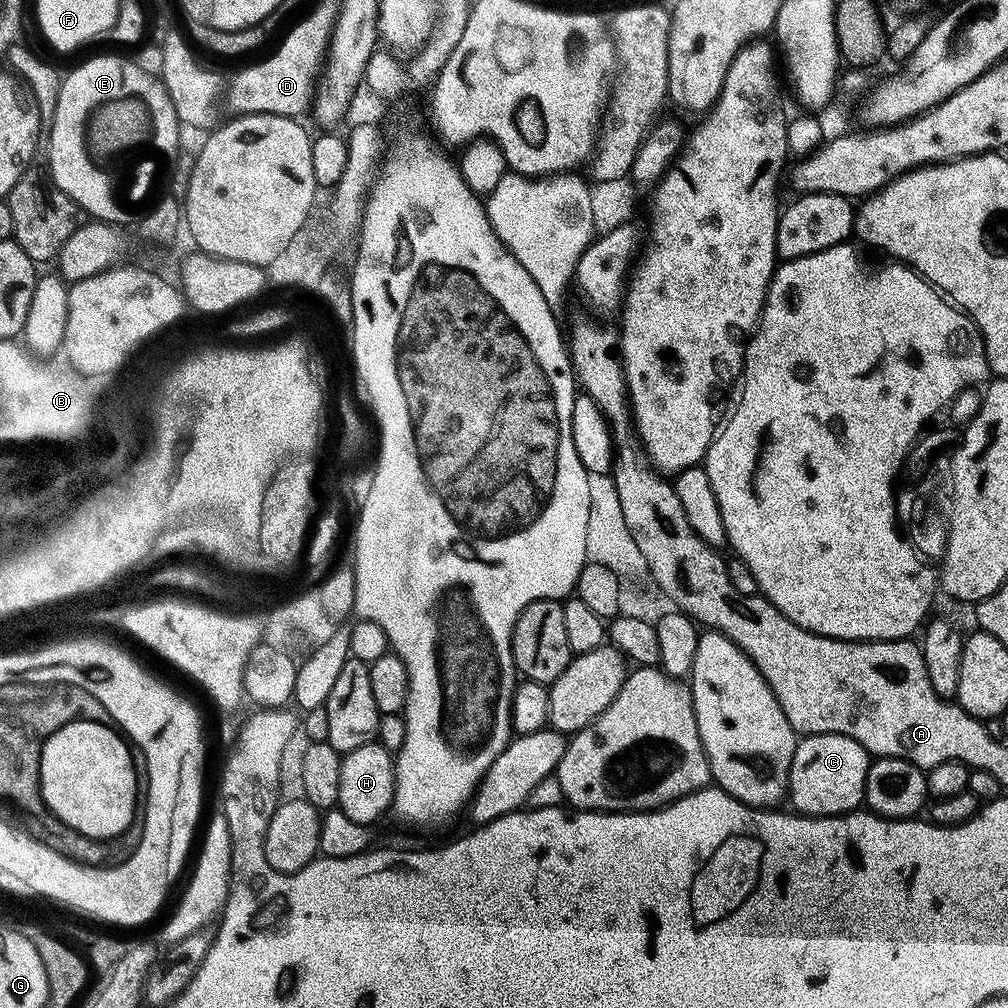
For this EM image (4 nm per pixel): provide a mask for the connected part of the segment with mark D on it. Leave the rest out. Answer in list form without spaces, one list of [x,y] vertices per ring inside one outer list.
[[[320,4],[305,20],[300,20],[292,29],[283,33],[284,41],[273,56],[244,68],[226,88],[228,108],[232,114],[261,112],[275,116],[299,117],[311,105],[317,79],[328,55],[328,44],[332,41],[332,27],[336,25],[338,8],[333,4]]]

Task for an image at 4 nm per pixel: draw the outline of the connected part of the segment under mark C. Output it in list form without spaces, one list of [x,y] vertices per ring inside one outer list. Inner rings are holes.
[[[833,732],[821,736],[805,736],[794,750],[794,758],[788,771],[787,799],[792,799],[791,807],[797,813],[806,816],[842,816],[846,812],[855,812],[864,804],[869,763],[868,751],[858,742],[854,742],[854,738]]]

